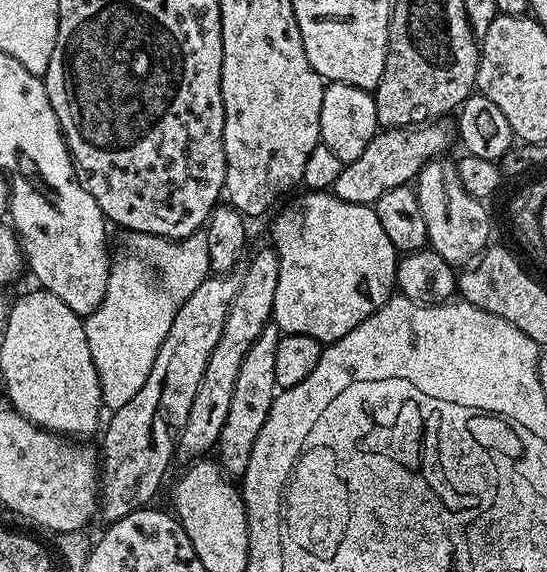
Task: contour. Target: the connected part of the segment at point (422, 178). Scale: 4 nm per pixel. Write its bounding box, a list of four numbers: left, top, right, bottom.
[414,158,492,266]

